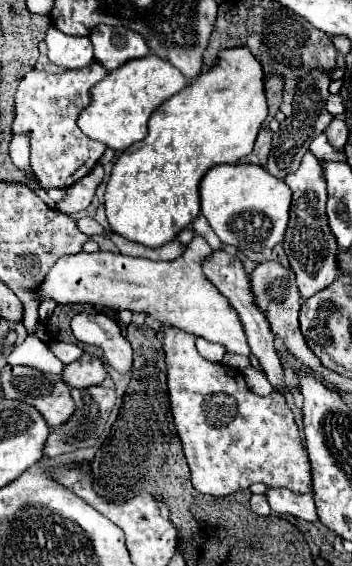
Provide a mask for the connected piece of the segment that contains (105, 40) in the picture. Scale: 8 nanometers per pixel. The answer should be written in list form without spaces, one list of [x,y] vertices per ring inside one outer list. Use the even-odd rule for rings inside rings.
[[[98,25],[98,29],[92,29],[88,37],[94,45],[96,61],[100,61],[108,71],[118,69],[130,59],[140,59],[150,53],[144,37],[126,27]]]

